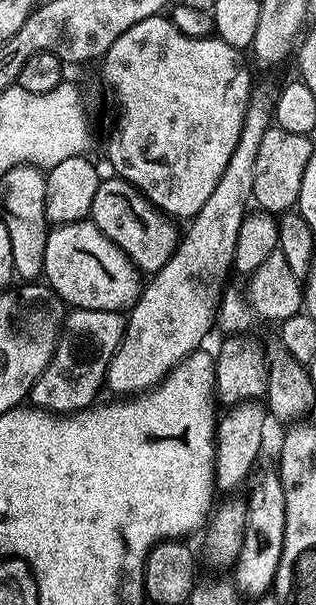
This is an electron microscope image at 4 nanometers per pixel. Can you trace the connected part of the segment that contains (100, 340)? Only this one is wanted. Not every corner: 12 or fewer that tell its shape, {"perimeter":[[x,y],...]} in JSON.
{"perimeter":[[120,311],[62,320],[30,391],[58,417],[87,410],[126,332]]}

